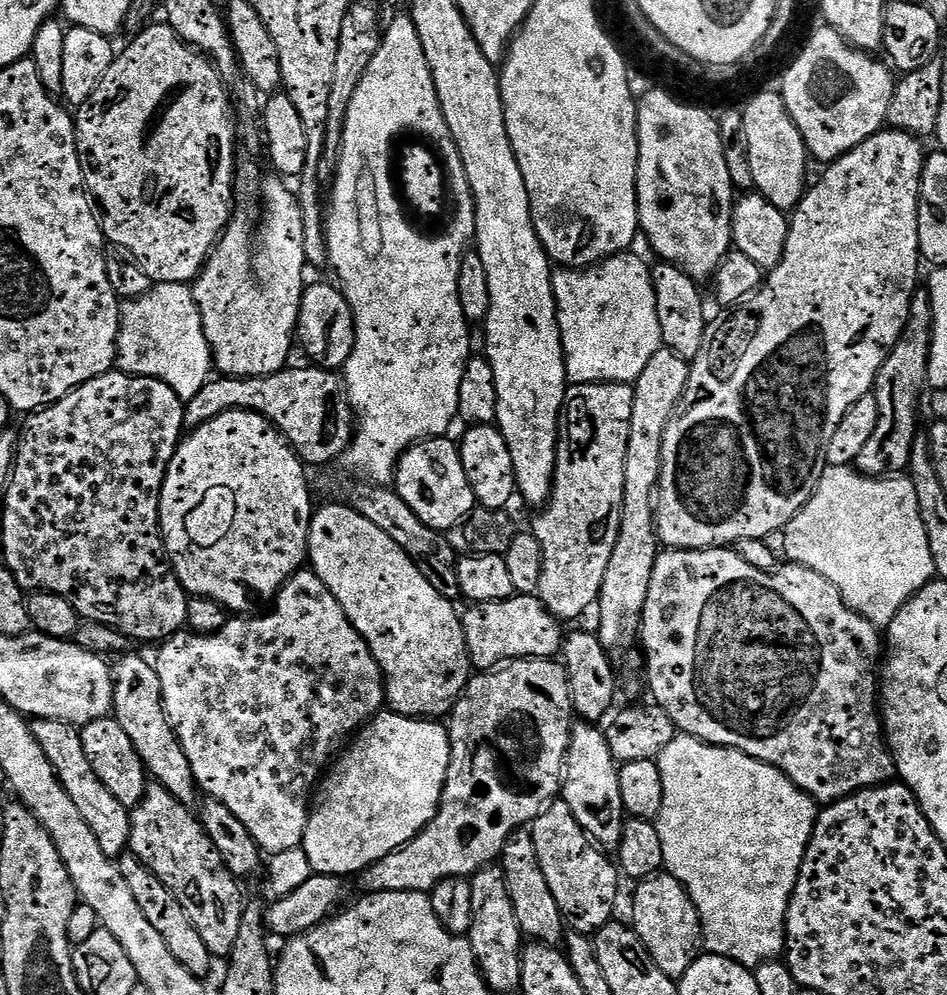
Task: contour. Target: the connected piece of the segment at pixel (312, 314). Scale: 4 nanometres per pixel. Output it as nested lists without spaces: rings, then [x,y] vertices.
[[[335,283],[312,284],[305,287],[300,303],[300,313],[296,319],[298,344],[304,347],[313,365],[329,370],[343,369],[350,358],[356,341],[356,323],[352,317],[352,307],[343,291]]]

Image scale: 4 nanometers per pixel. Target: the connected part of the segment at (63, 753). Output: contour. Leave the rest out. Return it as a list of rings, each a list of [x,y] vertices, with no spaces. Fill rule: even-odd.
[[[33,719],[31,725],[34,738],[38,738],[46,758],[50,758],[50,766],[54,766],[56,776],[62,782],[66,794],[74,798],[74,806],[78,806],[78,814],[82,814],[86,826],[93,831],[102,854],[111,858],[123,856],[129,851],[128,839],[132,829],[132,817],[129,809],[124,808],[122,802],[118,802],[118,798],[114,798],[114,794],[106,790],[106,786],[102,786],[98,774],[94,774],[90,762],[86,762],[80,728],[57,720]]]

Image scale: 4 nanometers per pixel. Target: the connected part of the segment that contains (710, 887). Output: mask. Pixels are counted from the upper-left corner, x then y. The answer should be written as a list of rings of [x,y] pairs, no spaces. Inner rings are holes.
[[[677,734],[670,746],[660,751],[658,757],[660,769],[660,813],[654,821],[656,833],[660,839],[660,849],[664,859],[664,868],[667,875],[674,877],[687,891],[688,897],[696,908],[696,914],[700,918],[700,936],[702,948],[705,953],[730,958],[738,962],[743,968],[759,969],[759,964],[767,960],[783,957],[784,954],[784,923],[788,913],[788,903],[792,897],[794,886],[798,882],[798,874],[802,866],[802,858],[806,854],[806,846],[812,837],[812,831],[816,825],[818,805],[811,796],[806,795],[801,788],[794,786],[784,774],[774,766],[764,764],[760,760],[750,758],[744,752],[736,748],[719,748],[716,744],[704,744],[693,736]]]

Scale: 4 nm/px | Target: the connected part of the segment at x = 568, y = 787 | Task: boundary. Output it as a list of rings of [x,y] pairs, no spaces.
[[[573,723],[572,737],[568,739],[568,755],[564,758],[562,804],[593,844],[601,849],[619,848],[626,813],[618,794],[618,762],[609,754],[604,733],[595,723]]]

